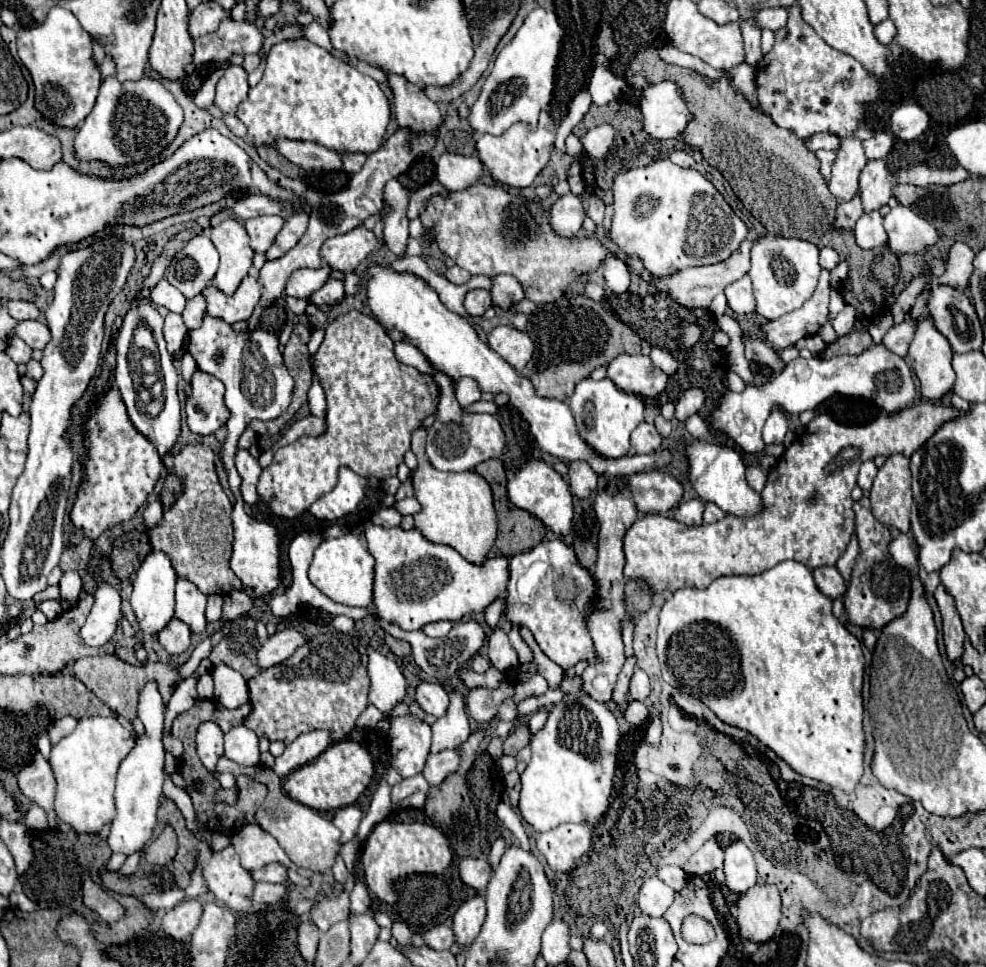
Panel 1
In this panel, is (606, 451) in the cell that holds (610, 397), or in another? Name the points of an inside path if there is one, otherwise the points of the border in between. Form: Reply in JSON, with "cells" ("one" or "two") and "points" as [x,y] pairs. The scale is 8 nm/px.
{"cells":"one","points":[[601,431]]}

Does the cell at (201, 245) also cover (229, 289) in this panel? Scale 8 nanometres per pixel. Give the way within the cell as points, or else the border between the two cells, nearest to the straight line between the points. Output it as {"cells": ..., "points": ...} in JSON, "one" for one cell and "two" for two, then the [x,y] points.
{"cells":"two","points":[[207,232],[208,237],[215,245],[220,256],[220,266],[215,274],[215,278],[213,278],[212,285]]}

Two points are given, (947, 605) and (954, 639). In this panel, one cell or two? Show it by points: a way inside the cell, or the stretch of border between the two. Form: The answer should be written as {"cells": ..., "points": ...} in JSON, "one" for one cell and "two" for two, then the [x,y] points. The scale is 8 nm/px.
{"cells":"one","points":[[948,622]]}

